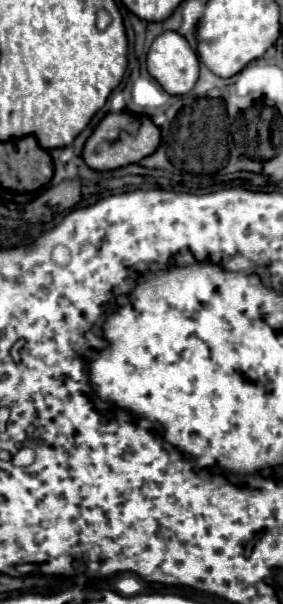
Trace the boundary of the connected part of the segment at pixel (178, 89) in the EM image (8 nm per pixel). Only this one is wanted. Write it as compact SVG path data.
M163 32L149 48L147 70L167 94L183 96L199 78L199 58L181 34Z

